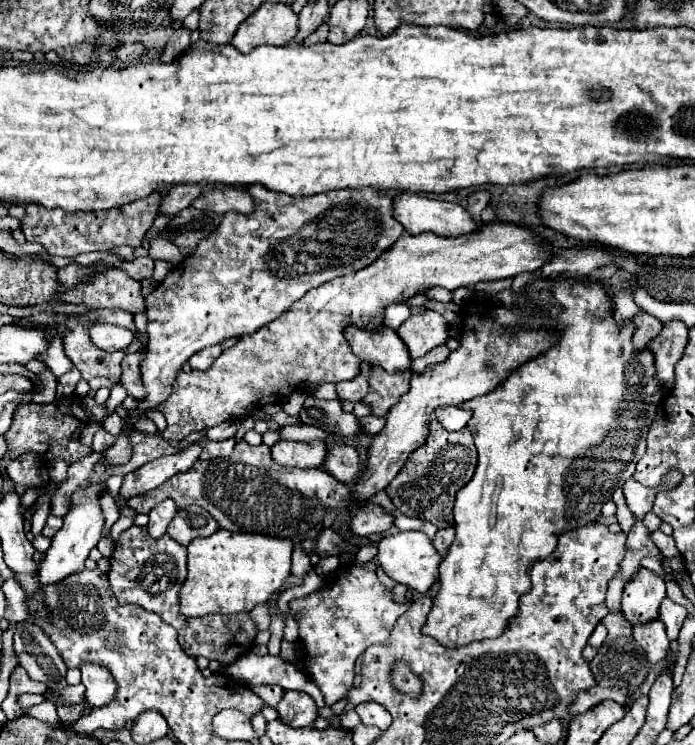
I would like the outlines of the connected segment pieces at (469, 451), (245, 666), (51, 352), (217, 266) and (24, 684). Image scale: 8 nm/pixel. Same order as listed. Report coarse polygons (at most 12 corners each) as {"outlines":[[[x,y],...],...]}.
{"outlines":[[[432,420],[386,494],[402,514],[454,524],[472,480],[470,430]],[[246,652],[224,670],[250,688],[278,684],[310,694],[318,708],[324,696],[306,674],[280,656]],[[60,336],[36,360],[56,376],[72,370]],[[252,184],[146,298],[142,408],[404,232],[374,188]],[[22,666],[14,670],[12,688],[4,708],[18,704],[18,696],[26,692],[44,694],[46,684],[28,678]]]}

